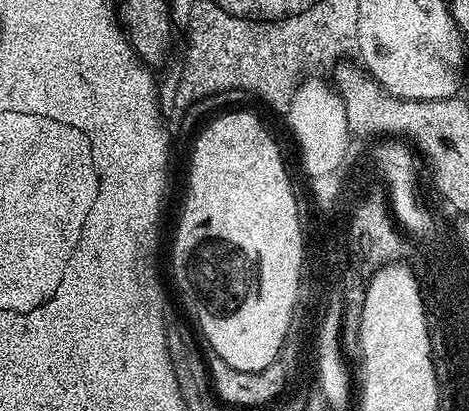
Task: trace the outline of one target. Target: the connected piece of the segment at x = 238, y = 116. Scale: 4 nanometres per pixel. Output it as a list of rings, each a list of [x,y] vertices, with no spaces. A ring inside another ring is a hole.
[[[229,109],[210,118],[196,132],[193,160],[189,163],[189,192],[185,195],[185,208],[181,211],[181,220],[177,223],[177,236],[173,239],[173,275],[177,278],[177,287],[181,290],[190,313],[197,318],[196,330],[198,332],[201,330],[205,334],[206,341],[209,342],[208,350],[219,353],[219,357],[223,357],[223,361],[227,361],[227,365],[235,369],[258,371],[278,362],[277,354],[282,354],[283,351],[286,328],[290,322],[289,307],[293,307],[293,295],[297,288],[297,263],[301,263],[301,239],[300,235],[297,235],[297,222],[291,206],[291,193],[295,189],[295,183],[289,180],[285,159],[281,156],[272,133],[251,112],[239,110],[243,109]]]

